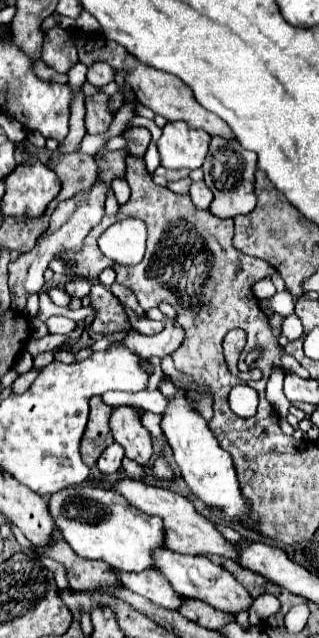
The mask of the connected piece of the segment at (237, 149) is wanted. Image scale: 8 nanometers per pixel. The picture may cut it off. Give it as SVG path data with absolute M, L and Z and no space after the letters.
M212 137L208 157L204 159L204 183L214 193L214 201L210 205L210 211L216 217L234 217L234 215L246 215L254 209L256 197L254 197L254 171L256 171L256 153L246 151L238 139L226 139L226 137Z

